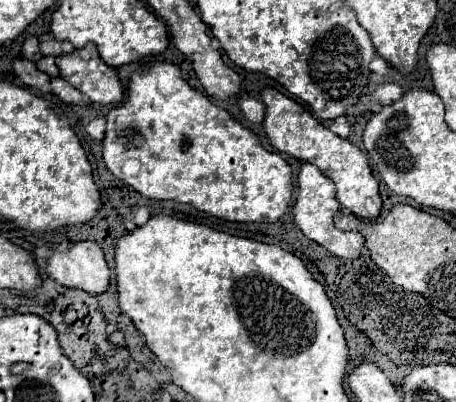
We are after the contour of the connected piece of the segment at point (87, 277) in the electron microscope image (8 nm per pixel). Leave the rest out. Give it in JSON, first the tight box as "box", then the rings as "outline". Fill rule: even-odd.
{"box":[46,241,110,295],"outline":[[[94,241],[76,243],[76,245],[72,245],[72,249],[66,251],[66,253],[52,253],[52,257],[48,259],[46,273],[48,273],[54,281],[58,281],[60,285],[64,285],[64,287],[82,289],[82,291],[92,293],[92,295],[106,293],[108,287],[110,287],[110,267],[108,267],[108,263],[106,263],[104,251],[102,251],[102,249],[98,247],[98,243],[94,243]]]}

